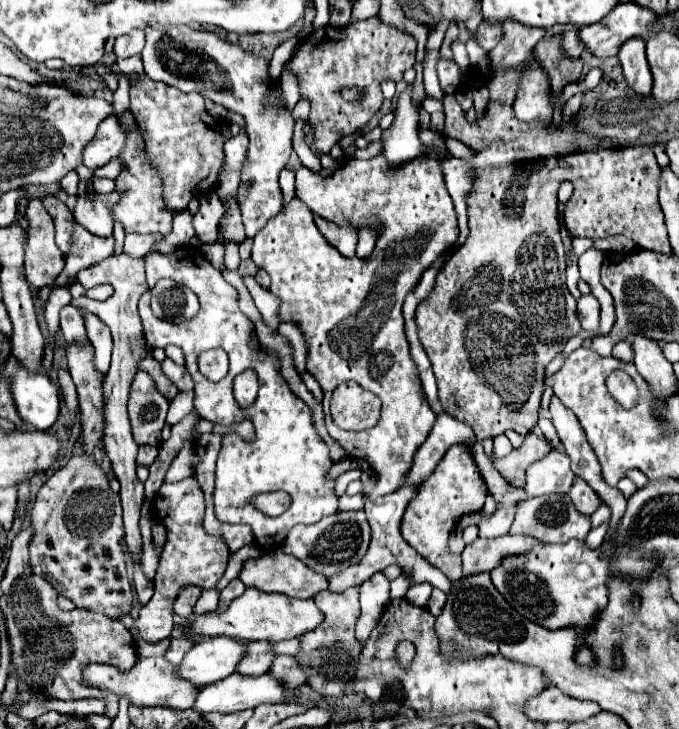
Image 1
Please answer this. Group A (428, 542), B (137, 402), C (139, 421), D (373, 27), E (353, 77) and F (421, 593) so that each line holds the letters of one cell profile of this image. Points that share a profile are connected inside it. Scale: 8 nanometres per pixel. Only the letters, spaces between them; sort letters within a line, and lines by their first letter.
A
B C
D E
F

